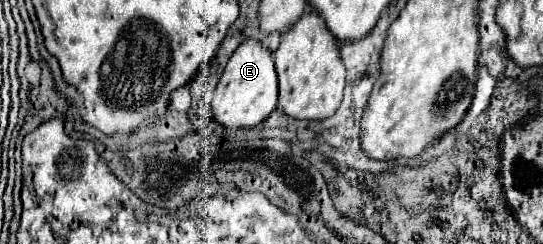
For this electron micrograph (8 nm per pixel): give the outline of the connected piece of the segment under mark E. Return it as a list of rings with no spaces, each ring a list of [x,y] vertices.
[[[246,39],[228,59],[224,73],[214,89],[212,99],[212,117],[230,127],[254,127],[262,123],[274,109],[278,99],[278,83],[274,71],[274,55],[258,39]]]

